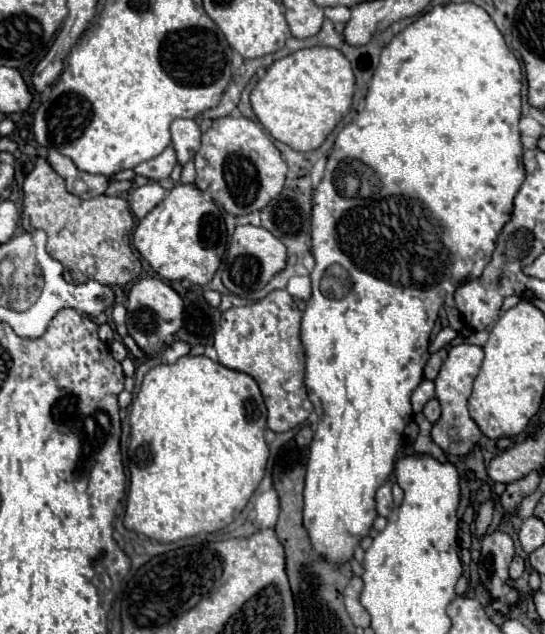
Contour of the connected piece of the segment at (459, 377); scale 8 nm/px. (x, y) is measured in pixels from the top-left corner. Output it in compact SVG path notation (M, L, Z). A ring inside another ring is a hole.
M462 343L462 345L456 345L450 349L446 361L442 363L440 367L440 373L436 377L436 399L440 401L440 407L442 407L442 417L440 421L432 427L430 431L430 437L432 441L448 455L466 455L480 439L480 429L478 425L474 423L474 419L468 415L468 397L472 393L472 383L474 383L474 377L478 375L478 369L482 365L482 359L484 359L484 351L482 347L478 345L468 345L468 343ZM450 429L456 431L456 435L450 435Z

